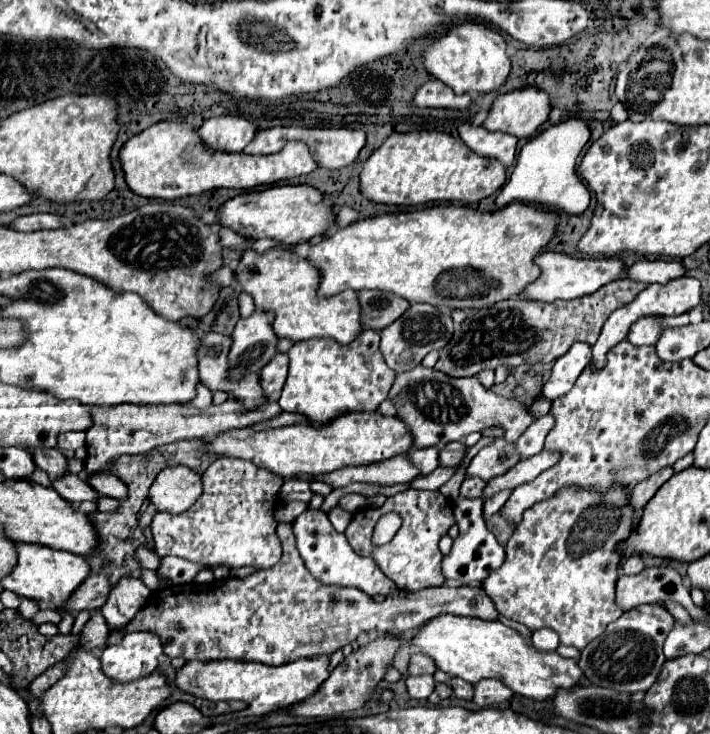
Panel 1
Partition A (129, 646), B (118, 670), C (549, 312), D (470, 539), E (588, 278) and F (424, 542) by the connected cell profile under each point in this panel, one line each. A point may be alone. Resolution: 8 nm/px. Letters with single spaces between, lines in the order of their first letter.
A B
C
D
E
F

